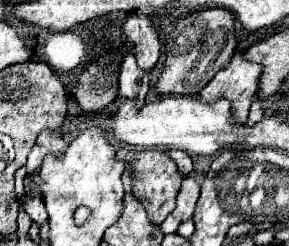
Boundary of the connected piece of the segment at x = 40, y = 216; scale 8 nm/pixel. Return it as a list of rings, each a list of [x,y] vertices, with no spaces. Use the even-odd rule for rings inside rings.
[[[32,188],[32,196],[24,196],[24,210],[30,214],[30,218],[38,224],[42,224],[44,220],[48,220],[48,212],[44,208],[44,202],[40,198],[38,188]]]

